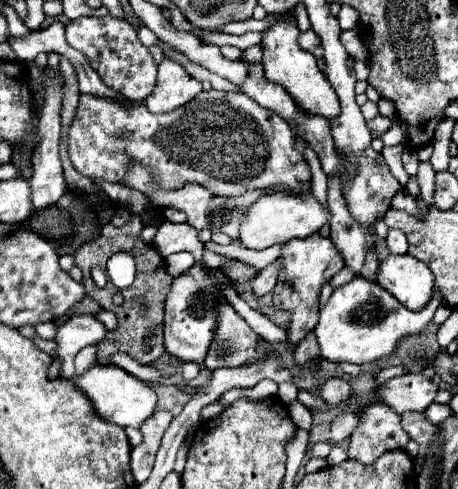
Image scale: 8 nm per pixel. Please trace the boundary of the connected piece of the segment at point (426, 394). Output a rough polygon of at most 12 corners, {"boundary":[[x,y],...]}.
{"boundary":[[420,373],[388,379],[376,399],[396,413],[424,411],[438,387]]}

